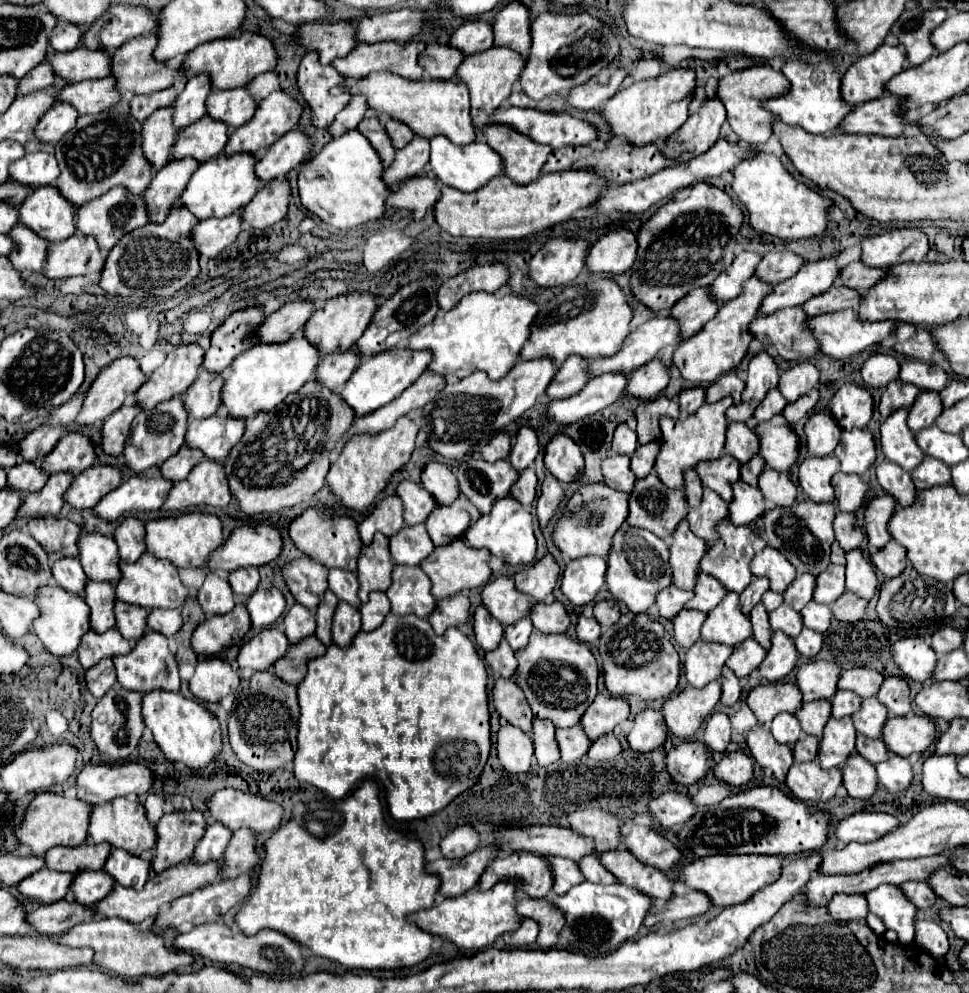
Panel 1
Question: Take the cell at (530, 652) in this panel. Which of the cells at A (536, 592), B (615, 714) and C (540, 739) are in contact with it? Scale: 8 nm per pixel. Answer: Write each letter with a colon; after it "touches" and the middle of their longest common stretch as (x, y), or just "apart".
A: apart
B: touches (588, 707)
C: touches (547, 719)

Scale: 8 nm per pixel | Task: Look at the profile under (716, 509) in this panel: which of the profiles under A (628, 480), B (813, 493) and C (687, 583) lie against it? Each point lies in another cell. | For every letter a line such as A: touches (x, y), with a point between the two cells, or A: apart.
A: apart
B: apart
C: touches (695, 533)

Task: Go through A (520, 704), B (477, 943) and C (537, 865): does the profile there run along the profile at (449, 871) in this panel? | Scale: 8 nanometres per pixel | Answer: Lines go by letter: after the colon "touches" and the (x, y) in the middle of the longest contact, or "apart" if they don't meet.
A: apart
B: touches (459, 895)
C: touches (485, 868)

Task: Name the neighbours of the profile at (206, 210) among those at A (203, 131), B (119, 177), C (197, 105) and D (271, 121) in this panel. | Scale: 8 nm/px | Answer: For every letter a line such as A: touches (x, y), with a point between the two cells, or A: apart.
A: touches (211, 158)
B: apart
C: apart
D: touches (238, 153)

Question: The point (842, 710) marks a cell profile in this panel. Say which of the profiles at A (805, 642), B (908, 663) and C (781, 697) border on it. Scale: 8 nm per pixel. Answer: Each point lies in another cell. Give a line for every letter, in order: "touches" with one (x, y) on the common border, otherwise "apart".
A: apart
B: apart
C: apart

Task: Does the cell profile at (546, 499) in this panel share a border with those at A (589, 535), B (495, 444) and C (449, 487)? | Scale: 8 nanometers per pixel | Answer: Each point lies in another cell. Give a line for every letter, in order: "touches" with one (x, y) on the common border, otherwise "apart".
A: touches (559, 509)
B: apart
C: apart

